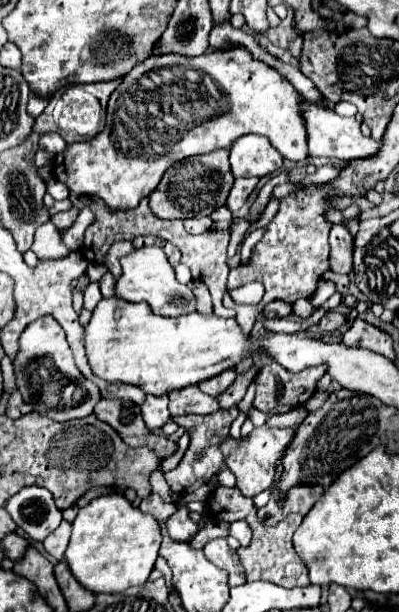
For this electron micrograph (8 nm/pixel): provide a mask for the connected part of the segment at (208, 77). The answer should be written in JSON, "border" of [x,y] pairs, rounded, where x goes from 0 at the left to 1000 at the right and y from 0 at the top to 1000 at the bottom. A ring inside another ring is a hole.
{"border":[[[617,78],[516,85],[496,95],[386,88],[356,105],[346,105],[346,111],[336,111],[336,118],[326,118],[326,124],[316,124],[301,134],[301,141],[281,150],[266,180],[261,212],[241,219],[231,229],[175,235],[165,239],[160,248],[140,252],[135,284],[190,317],[246,320],[276,340],[321,343],[346,337],[356,324],[376,320],[376,314],[396,304],[406,284],[431,268],[476,255],[526,252],[546,242],[571,245],[581,242],[586,229],[617,219],[667,222],[712,258],[762,265],[772,258],[772,232],[767,232],[772,222],[767,222],[767,196],[752,176],[757,163],[762,157],[712,124],[702,124],[687,111],[667,108],[662,101],[637,98],[627,85],[617,85]]]}

